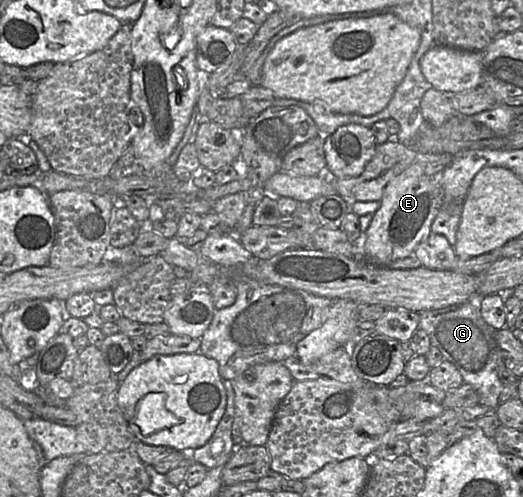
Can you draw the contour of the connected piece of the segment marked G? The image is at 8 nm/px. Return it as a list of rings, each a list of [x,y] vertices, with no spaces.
[[[476,295],[458,306],[422,310],[419,316],[419,328],[427,333],[432,346],[442,352],[444,360],[456,366],[464,382],[471,384],[477,390],[480,396],[479,404],[496,410],[504,387],[498,377],[497,367],[504,359],[496,341],[497,330],[487,324],[481,315],[481,296]]]

